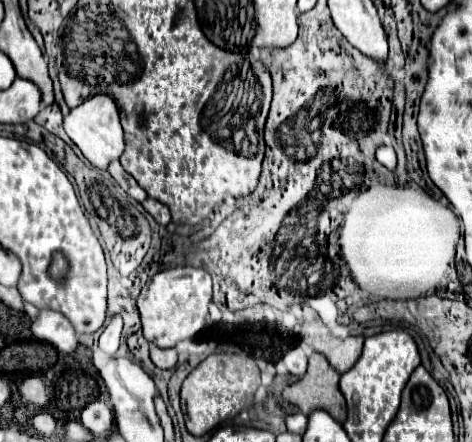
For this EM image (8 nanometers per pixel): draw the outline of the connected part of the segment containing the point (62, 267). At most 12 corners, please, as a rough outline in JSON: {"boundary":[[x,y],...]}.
{"boundary":[[62,253],[52,261],[52,277],[64,277],[68,263]]}

